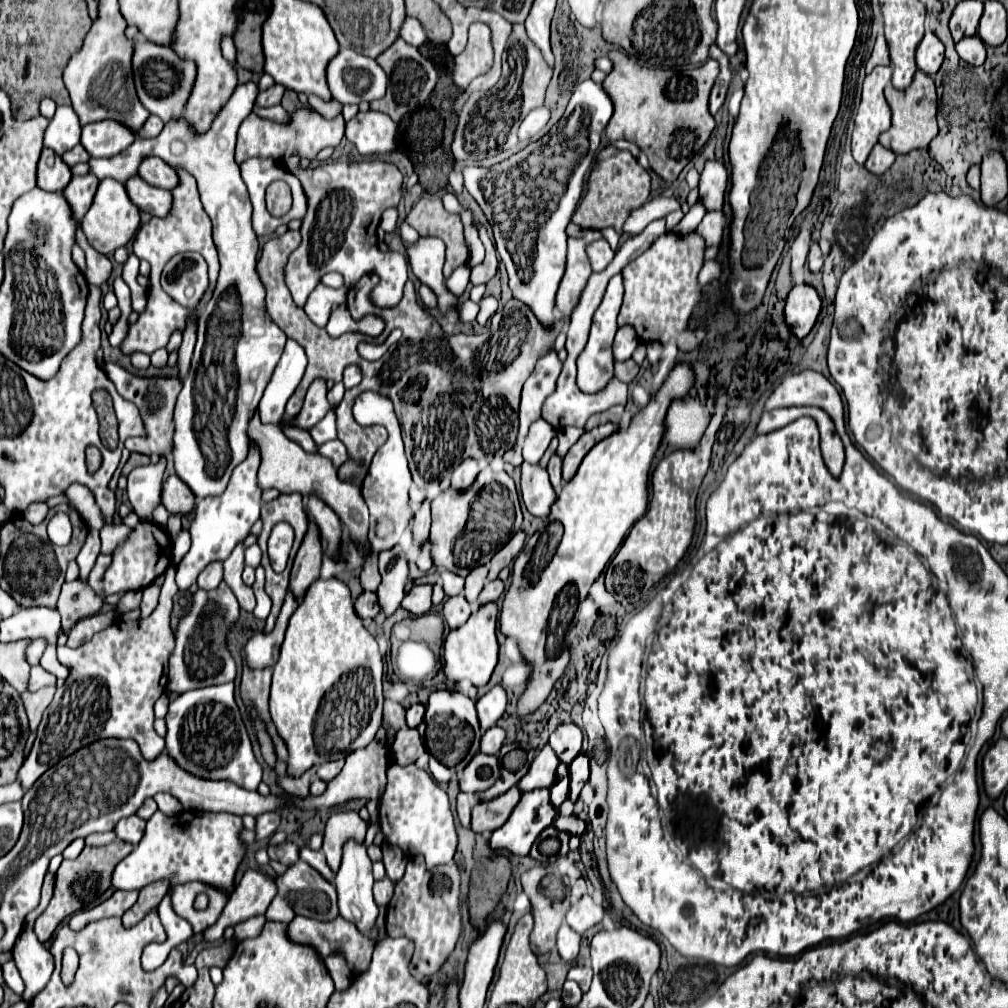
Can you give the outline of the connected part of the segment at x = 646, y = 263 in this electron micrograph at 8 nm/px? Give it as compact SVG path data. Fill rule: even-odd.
M665 232L653 242L653 246L645 254L629 262L621 272L625 282L625 298L617 318L619 326L633 326L639 340L645 344L667 344L673 338L679 350L695 350L699 346L699 338L693 330L689 330L689 320L697 304L701 302L697 276L703 266L705 248L705 240L697 232L685 236Z

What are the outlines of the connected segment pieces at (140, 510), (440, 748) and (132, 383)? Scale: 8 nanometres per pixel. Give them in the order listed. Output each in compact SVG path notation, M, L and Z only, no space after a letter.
M159 456L157 464L147 464L135 468L127 476L126 494L133 506L133 512L141 518L151 522L153 508L161 502L161 484L163 484L163 470L167 460Z
M437 690L429 696L429 702L427 702L427 714L425 714L425 744L427 744L427 750L445 766L453 768L455 764L459 764L467 752L469 752L469 746L473 742L473 726L479 726L477 718L467 718L467 724L465 720L457 718L455 716L455 700L457 696L463 696L459 692L453 692L453 690Z
M105 364L103 366L107 378L115 384L117 392L133 402L143 418L147 436L145 438L133 438L133 440L125 440L125 448L129 452L141 452L141 454L165 454L167 458L171 458L171 440L173 440L173 406L177 400L177 394L181 390L181 382L177 382L177 376L173 374L171 378L139 378L133 376L129 372L125 372L119 364Z

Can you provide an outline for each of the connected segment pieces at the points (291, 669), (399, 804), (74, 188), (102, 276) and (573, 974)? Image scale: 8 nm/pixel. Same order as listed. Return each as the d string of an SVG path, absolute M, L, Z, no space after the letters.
M317 580L309 586L303 602L293 612L285 640L281 644L279 660L273 668L273 682L269 694L269 716L271 722L287 746L287 772L301 776L311 766L319 766L329 760L345 758L355 744L357 748L367 746L375 738L375 730L369 730L371 716L375 712L375 676L381 680L383 658L379 654L375 638L363 628L361 618L353 610L353 598L349 588L337 580Z
M391 764L387 768L387 786L381 796L379 824L389 844L401 846L401 850L411 856L423 854L429 870L453 860L457 848L457 832L449 810L447 792L425 770L419 770L413 764L405 768Z
M85 174L85 176L73 176L71 182L65 186L63 196L67 200L67 204L71 206L73 218L77 222L83 220L83 216L87 214L93 194L97 190L97 178L93 178L93 174Z
M77 226L77 244L83 248L85 252L85 260L87 260L87 270L85 270L85 280L89 284L95 284L95 286L101 286L103 282L107 282L109 274L112 271L112 263L107 256L103 254L97 254L89 244L87 244L87 238L85 234L81 232L81 226Z
M573 966L569 972L567 972L567 980L575 980L583 992L589 990L591 986L591 976L593 976L593 970L589 966Z

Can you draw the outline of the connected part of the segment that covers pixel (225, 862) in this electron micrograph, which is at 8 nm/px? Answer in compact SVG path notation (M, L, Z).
M155 812L147 820L141 842L127 858L115 866L111 886L117 890L135 890L161 878L171 880L171 886L201 880L231 894L239 862L245 854L245 844L239 840L241 828L241 818L229 814L183 812L177 816L165 816Z

